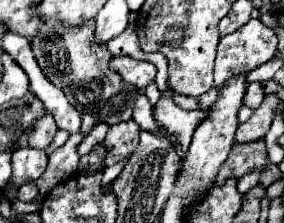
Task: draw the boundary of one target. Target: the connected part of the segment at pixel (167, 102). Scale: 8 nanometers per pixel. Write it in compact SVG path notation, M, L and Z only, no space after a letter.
M161 96L159 102L153 106L153 116L161 128L165 128L169 134L177 138L179 142L177 150L185 154L185 150L191 144L191 136L195 128L205 118L205 112L203 110L183 110L173 102L171 96Z

